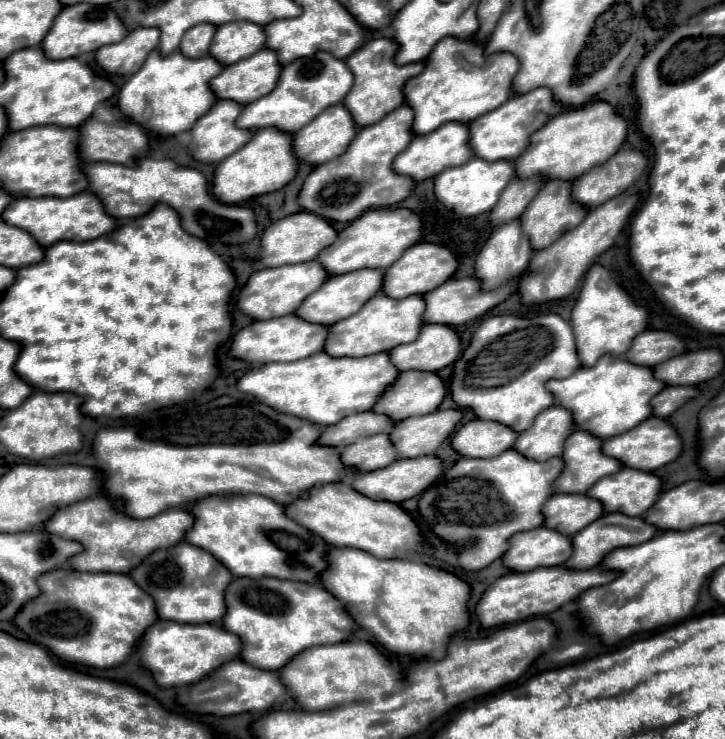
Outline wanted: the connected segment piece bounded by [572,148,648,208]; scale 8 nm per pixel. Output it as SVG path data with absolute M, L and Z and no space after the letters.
M624 148L620 154L614 154L604 162L604 166L598 166L584 174L584 178L578 178L574 182L576 186L572 186L572 200L586 208L596 208L630 188L646 166L648 160L640 150Z

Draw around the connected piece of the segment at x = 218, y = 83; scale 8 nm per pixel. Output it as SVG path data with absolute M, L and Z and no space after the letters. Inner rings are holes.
M264 48L256 54L252 54L252 58L244 58L232 66L226 66L216 78L210 80L210 88L214 90L218 100L234 100L244 106L244 104L254 102L256 98L262 98L264 94L268 94L268 90L272 90L272 86L276 86L278 76L280 76L280 64L278 64L276 52Z

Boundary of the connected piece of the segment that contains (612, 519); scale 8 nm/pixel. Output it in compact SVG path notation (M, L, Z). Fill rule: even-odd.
M606 514L600 516L598 520L594 520L592 524L588 524L586 528L582 528L580 532L576 532L570 542L572 542L572 556L564 562L564 566L572 566L572 570L590 570L596 568L596 564L614 548L622 548L622 546L636 546L640 542L648 542L650 538L654 538L658 532L658 528L654 528L652 524L646 524L642 518L630 518L624 514Z

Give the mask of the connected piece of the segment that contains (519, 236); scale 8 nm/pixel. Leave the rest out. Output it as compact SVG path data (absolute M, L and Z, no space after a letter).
M512 220L492 232L492 236L486 240L482 246L482 252L478 252L474 260L474 278L480 282L480 290L496 290L500 288L506 280L518 276L530 262L532 258L532 246L528 238L520 230L520 222Z

